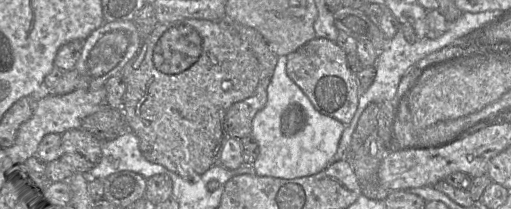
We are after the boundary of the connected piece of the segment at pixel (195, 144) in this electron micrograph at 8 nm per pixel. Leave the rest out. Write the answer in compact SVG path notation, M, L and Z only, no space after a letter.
M200 19L157 24L121 73L126 83L121 111L127 129L139 138L142 155L186 179L199 177L219 163L222 147L229 138L226 113L233 104L252 96L259 82L259 64L247 41L222 21Z

